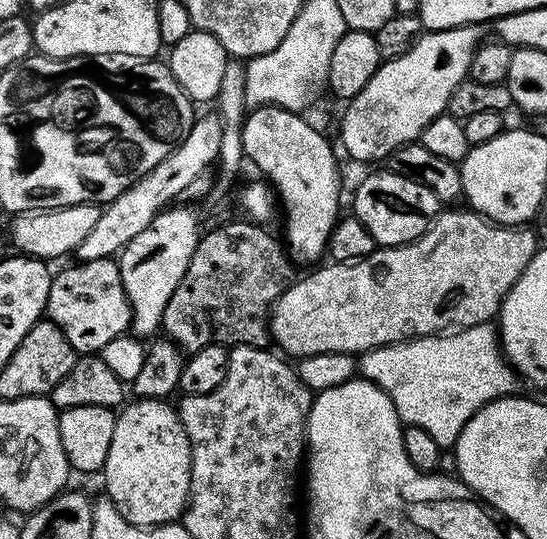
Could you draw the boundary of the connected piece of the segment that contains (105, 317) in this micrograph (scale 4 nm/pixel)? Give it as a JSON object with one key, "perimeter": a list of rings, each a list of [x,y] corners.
{"perimeter":[[[98,258],[97,260],[85,260],[83,262],[73,263],[73,268],[64,268],[59,273],[53,275],[52,285],[50,286],[50,294],[48,295],[48,306],[46,309],[47,319],[54,322],[54,326],[58,326],[58,330],[62,330],[62,334],[66,334],[66,342],[70,342],[70,346],[74,346],[74,350],[78,354],[98,354],[102,350],[102,346],[106,346],[106,342],[110,342],[114,338],[125,335],[132,326],[132,307],[126,298],[126,290],[122,286],[122,274],[120,273],[119,263],[112,258]]]}

